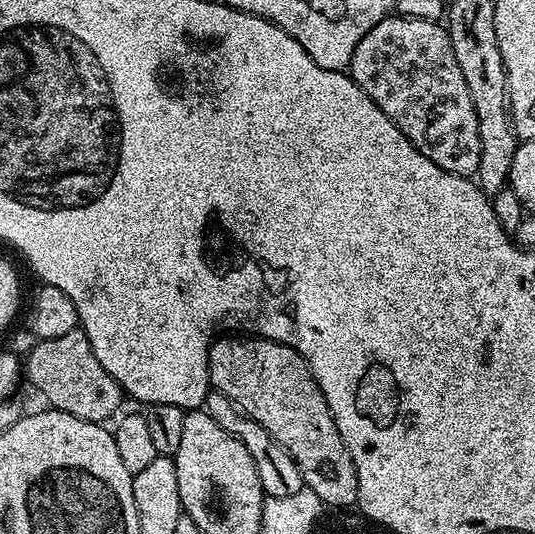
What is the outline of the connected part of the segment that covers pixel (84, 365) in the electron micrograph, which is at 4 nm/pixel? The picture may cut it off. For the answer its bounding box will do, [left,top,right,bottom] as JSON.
[25,330,125,424]

